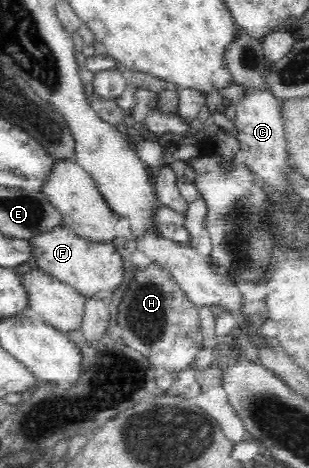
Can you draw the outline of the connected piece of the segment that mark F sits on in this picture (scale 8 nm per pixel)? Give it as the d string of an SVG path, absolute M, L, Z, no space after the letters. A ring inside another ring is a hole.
M63 224L47 234L29 238L29 243L35 249L36 268L73 287L86 301L110 302L119 292L119 286L125 282L123 258L111 242L97 244L88 238L81 238L81 235Z

